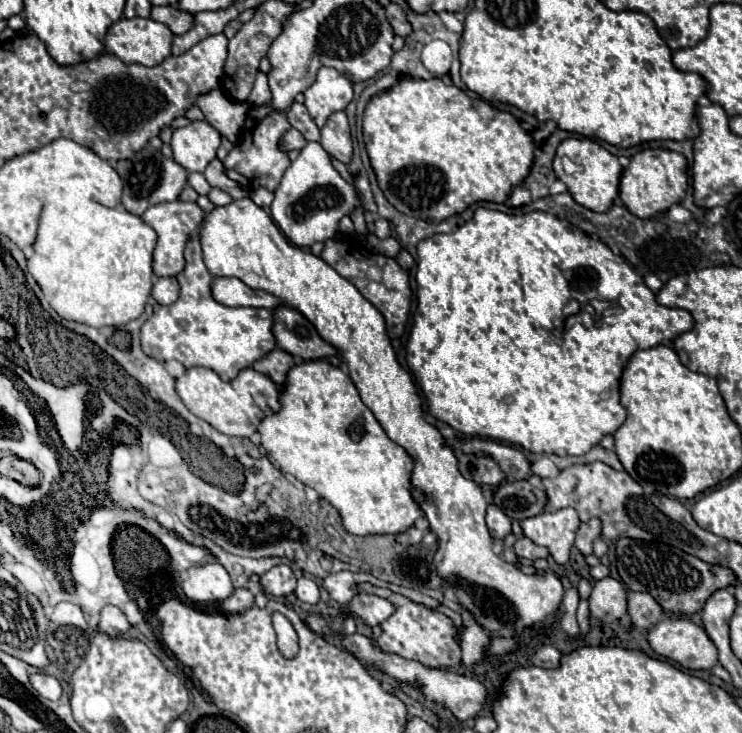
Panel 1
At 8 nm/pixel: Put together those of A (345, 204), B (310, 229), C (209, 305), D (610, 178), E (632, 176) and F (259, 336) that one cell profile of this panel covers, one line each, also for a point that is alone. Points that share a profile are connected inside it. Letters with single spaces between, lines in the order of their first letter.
A B
C F
D
E

